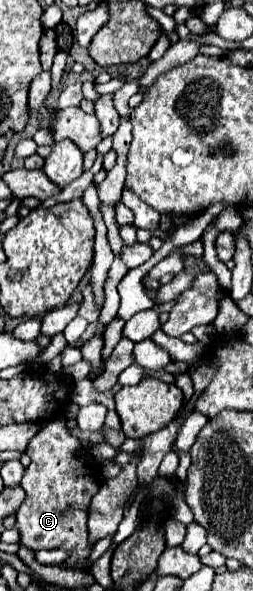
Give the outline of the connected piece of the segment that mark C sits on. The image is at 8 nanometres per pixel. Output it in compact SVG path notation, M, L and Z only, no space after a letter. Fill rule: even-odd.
M54 420L44 426L28 444L26 454L32 458L32 464L26 468L20 486L26 492L22 506L16 512L16 526L20 530L20 544L30 550L42 548L62 548L70 554L66 560L74 564L78 560L88 558L88 506L92 496L100 488L100 476L94 468L88 468L80 458L80 442L78 438L70 436L66 430L64 420ZM74 504L74 508L70 508Z

